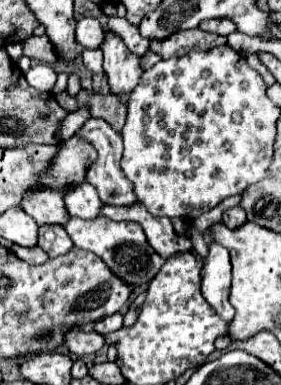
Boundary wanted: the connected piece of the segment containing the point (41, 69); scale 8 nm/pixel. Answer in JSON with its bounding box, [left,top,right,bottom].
[25,64,57,92]

